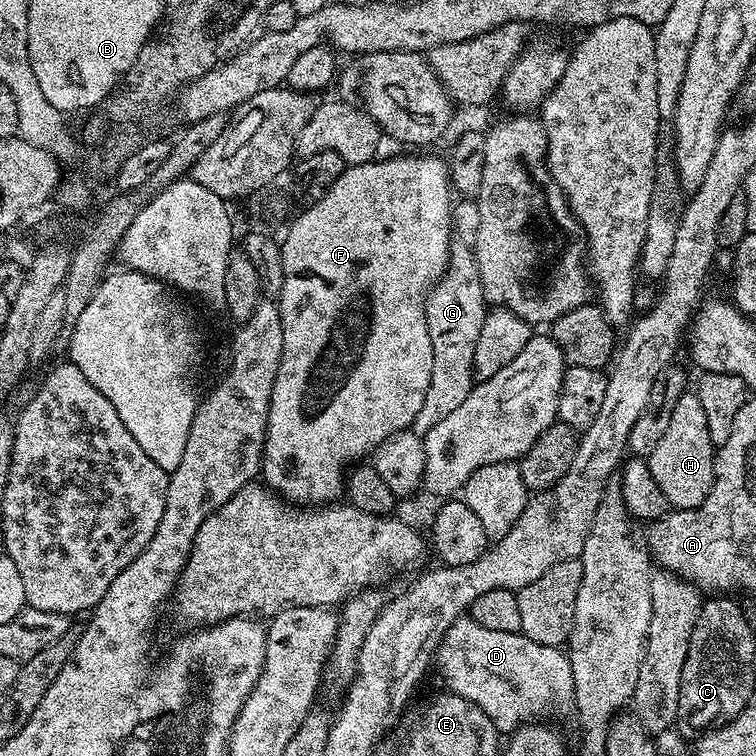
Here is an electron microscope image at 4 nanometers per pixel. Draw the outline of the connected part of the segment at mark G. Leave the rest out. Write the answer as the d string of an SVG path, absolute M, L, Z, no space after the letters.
M461 242L453 243L452 253L448 255L448 269L440 275L440 280L433 284L428 294L426 310L426 330L430 330L430 346L434 346L434 370L430 370L430 390L426 390L426 402L422 402L422 410L418 410L418 418L414 418L412 428L417 433L429 432L446 414L462 406L466 394L470 394L474 383L472 367L474 366L474 346L478 346L478 334L482 330L482 322L490 308L485 303L482 280L478 266L475 264L473 249Z

